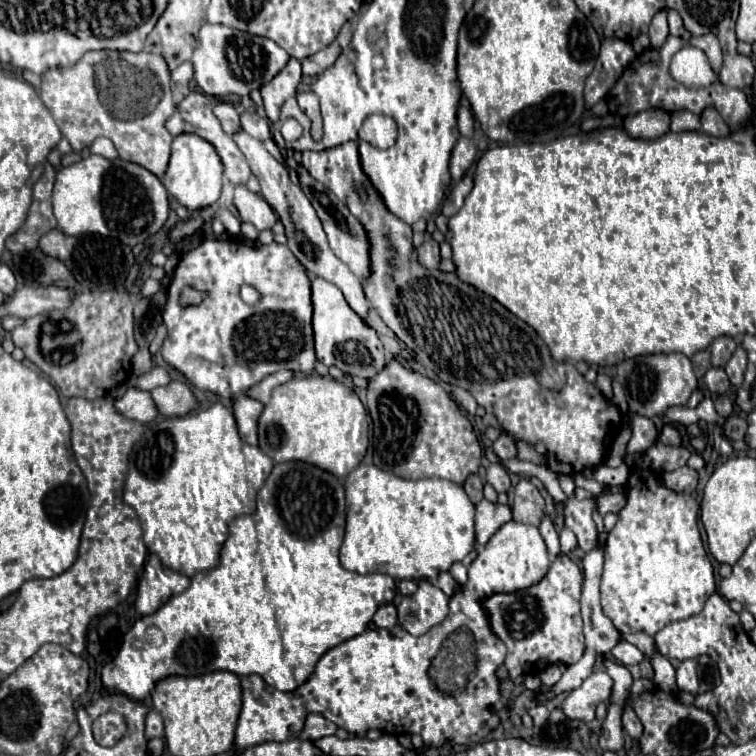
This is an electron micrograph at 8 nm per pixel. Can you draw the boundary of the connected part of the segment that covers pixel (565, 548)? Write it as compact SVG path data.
M563 528L563 532L561 532L561 552L565 552L565 554L569 554L571 550L575 550L577 548L577 540L575 540L575 534L569 530L569 528Z

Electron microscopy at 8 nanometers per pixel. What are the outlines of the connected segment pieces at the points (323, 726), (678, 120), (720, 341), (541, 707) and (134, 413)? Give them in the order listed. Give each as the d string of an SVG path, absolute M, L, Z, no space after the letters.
M311 714L311 716L307 716L305 728L303 728L303 732L299 734L299 738L301 738L301 740L319 740L319 738L323 738L323 736L335 734L335 730L337 730L337 726L331 724L329 720L325 720L323 716Z
M677 110L671 114L671 130L685 132L685 130L701 130L699 116L689 110Z
M721 336L711 344L711 364L713 366L725 366L731 354L735 352L737 344L731 336Z
M537 704L537 706L533 706L533 708L529 710L529 714L531 714L535 726L543 726L543 724L547 722L547 718L549 718L549 710L545 708L545 704Z
M133 386L127 388L123 398L119 398L115 402L115 406L123 416L127 416L131 420L137 420L137 422L151 422L159 414L151 394L145 392L145 390L133 388Z

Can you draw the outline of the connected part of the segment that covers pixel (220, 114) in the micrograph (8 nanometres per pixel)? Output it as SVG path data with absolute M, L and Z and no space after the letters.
M219 102L219 104L215 104L213 112L215 112L215 116L219 118L219 122L221 122L221 126L223 126L223 130L225 130L227 134L233 134L233 132L237 132L237 130L241 128L241 124L239 124L239 114L235 112L235 108L233 108L231 104Z

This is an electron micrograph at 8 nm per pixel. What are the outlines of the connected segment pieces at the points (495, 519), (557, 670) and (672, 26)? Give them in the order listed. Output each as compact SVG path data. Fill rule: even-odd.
M483 498L477 504L477 514L475 514L477 544L487 544L487 540L511 518L513 518L511 508L507 504L493 504Z
M551 664L547 670L543 670L541 674L539 674L539 678L541 678L541 682L543 682L543 686L553 686L559 678L561 678L561 674L563 674L563 670L565 670L565 666L563 664Z
M667 10L667 18L669 18L669 34L671 36L681 36L685 32L681 16L675 10Z

